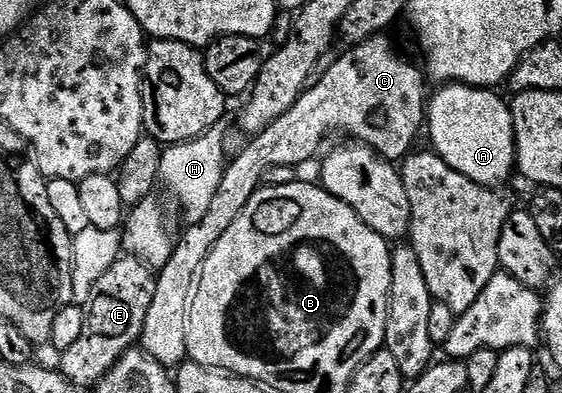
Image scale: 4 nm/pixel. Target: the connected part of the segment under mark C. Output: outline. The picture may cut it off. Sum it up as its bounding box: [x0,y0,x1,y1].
[138,34,428,369]

